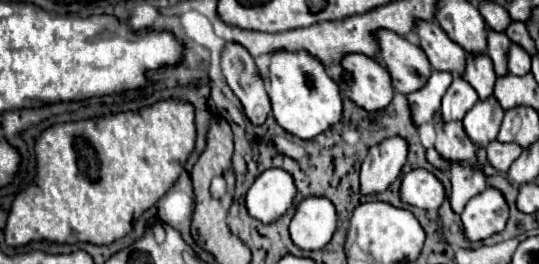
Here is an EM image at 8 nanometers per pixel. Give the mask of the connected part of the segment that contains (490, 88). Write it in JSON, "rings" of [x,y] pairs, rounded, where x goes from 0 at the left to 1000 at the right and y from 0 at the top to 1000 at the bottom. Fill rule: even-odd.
{"rings":[[[868,212],[868,250],[861,273],[865,311],[887,348],[891,379],[905,379],[917,356],[920,280],[913,258],[913,227],[898,212]]]}

